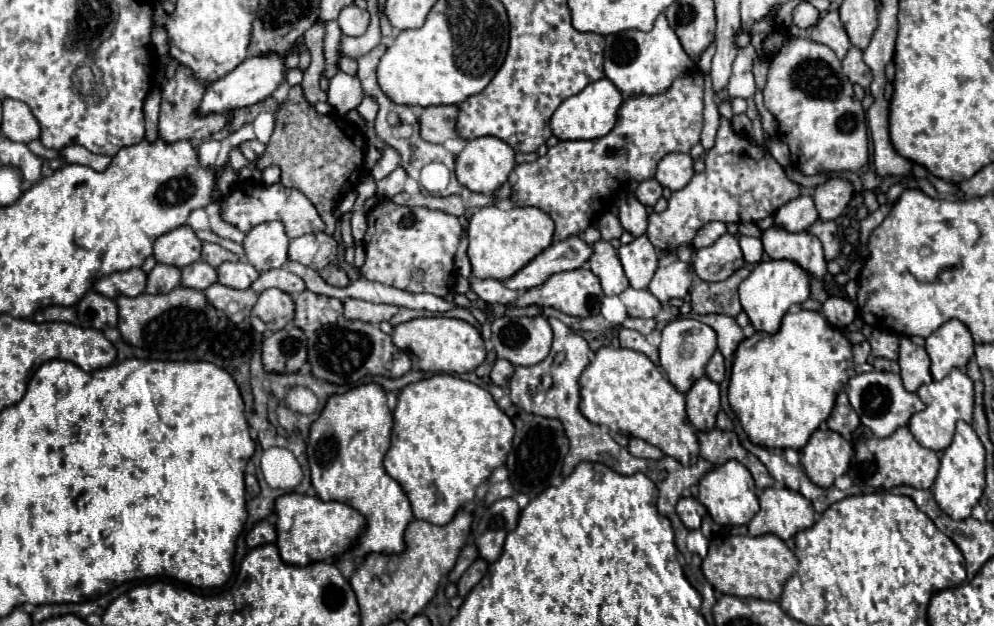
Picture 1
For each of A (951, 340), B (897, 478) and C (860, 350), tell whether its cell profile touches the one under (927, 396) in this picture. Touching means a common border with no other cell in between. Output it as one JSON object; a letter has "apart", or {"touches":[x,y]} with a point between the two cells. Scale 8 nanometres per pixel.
{"A":{"touches":[949,373]},"B":{"touches":[920,443]},"C":"apart"}

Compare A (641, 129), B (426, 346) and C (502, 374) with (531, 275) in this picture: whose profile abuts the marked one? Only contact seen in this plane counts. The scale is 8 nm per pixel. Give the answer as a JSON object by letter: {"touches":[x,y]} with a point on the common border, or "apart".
{"A":{"touches":[566,237]},"B":"apart","C":"apart"}

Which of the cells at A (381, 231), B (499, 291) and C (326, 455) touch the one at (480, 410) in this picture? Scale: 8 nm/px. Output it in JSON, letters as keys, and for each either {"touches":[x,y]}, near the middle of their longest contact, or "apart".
{"A":"apart","B":"apart","C":{"touches":[390,475]}}

